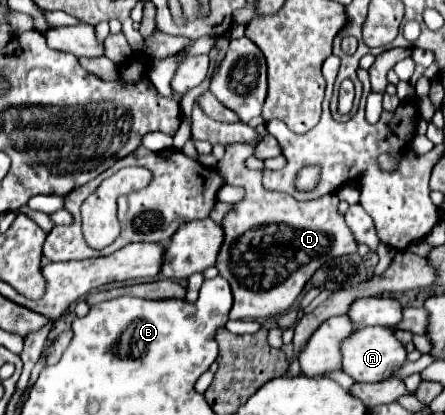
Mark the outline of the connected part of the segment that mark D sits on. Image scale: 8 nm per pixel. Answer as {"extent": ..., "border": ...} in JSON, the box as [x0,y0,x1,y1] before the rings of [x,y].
{"extent":[216,145,358,319],"border":[[[228,145],[226,155],[222,161],[218,161],[218,171],[228,179],[228,185],[242,185],[246,189],[246,197],[234,205],[234,209],[226,215],[222,227],[224,227],[224,249],[220,249],[216,269],[218,273],[230,283],[234,305],[230,309],[230,319],[268,319],[276,317],[284,311],[288,311],[298,295],[302,293],[304,285],[310,281],[310,277],[330,259],[350,255],[358,251],[358,243],[348,229],[344,215],[338,211],[338,195],[322,195],[312,201],[296,201],[288,193],[280,191],[268,191],[262,185],[262,171],[250,171],[246,169],[244,161],[252,155],[250,145]]]}

